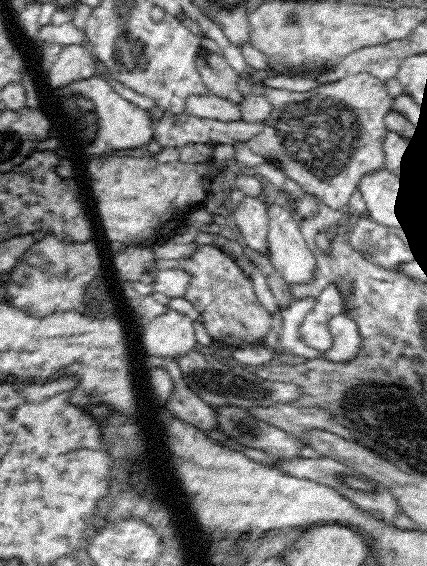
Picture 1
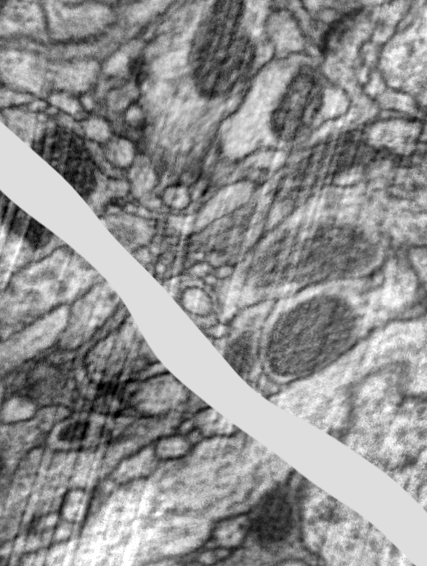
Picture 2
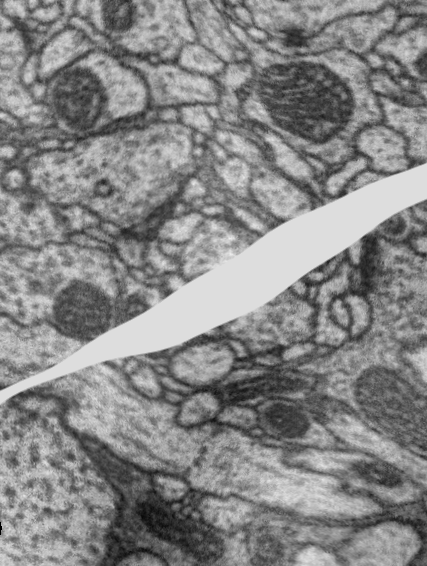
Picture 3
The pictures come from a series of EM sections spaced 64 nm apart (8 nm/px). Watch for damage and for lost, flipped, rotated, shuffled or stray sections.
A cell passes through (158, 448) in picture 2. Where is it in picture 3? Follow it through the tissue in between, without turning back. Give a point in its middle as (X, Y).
(200, 407)

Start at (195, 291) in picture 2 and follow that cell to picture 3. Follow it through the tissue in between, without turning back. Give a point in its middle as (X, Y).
(148, 166)

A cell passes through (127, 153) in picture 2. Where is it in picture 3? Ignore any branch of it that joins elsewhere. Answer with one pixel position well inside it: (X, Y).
(197, 59)

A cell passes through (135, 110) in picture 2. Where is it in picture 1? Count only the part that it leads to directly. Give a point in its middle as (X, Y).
(221, 79)

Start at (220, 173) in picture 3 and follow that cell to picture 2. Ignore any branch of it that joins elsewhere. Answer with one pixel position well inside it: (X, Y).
(88, 314)

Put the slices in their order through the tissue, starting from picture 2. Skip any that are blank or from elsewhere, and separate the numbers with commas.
2, 1, 3

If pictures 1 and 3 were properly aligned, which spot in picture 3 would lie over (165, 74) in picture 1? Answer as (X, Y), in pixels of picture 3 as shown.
(162, 27)

